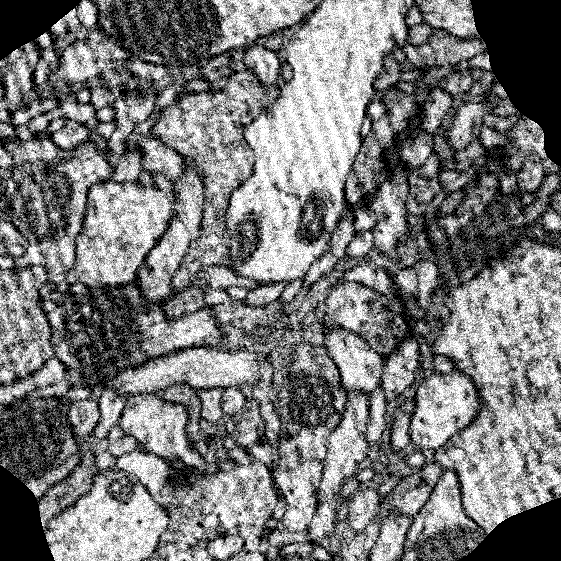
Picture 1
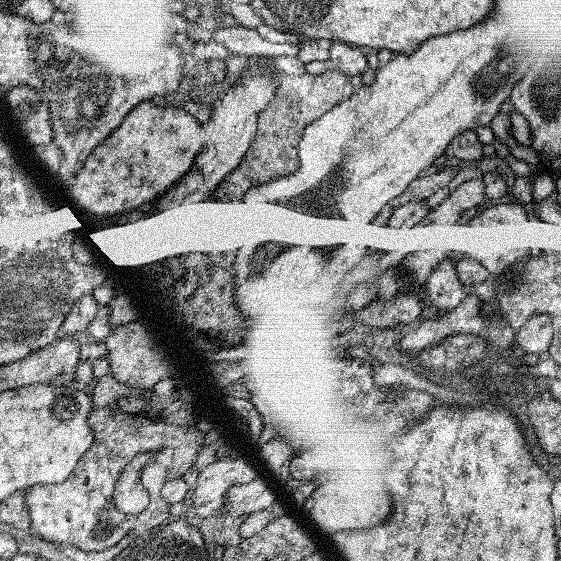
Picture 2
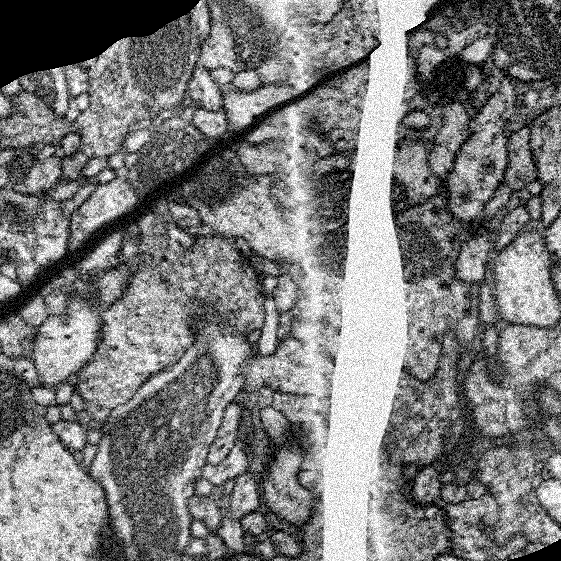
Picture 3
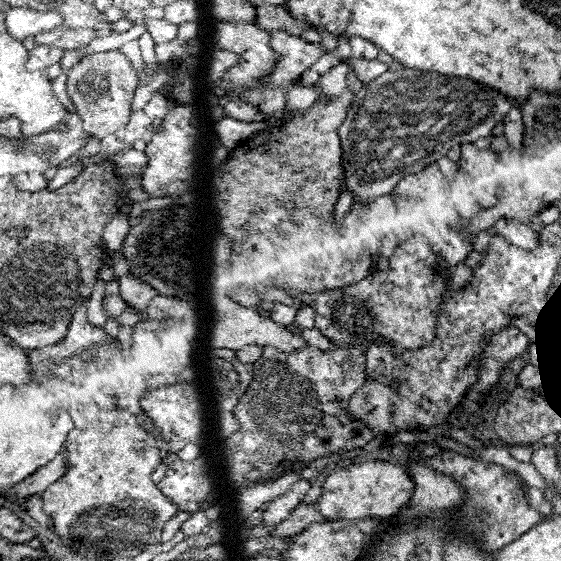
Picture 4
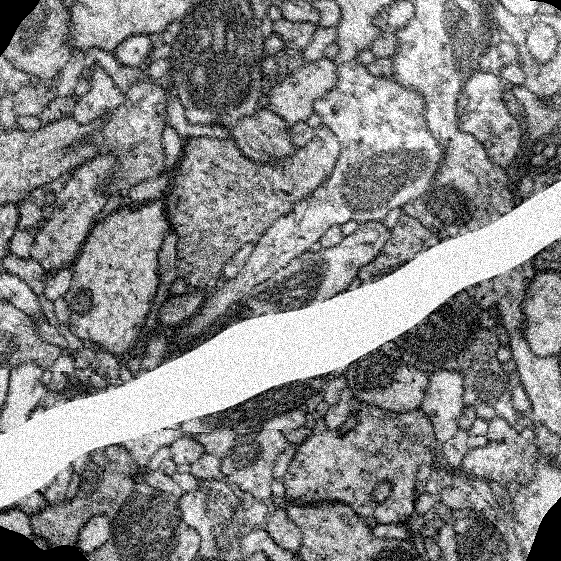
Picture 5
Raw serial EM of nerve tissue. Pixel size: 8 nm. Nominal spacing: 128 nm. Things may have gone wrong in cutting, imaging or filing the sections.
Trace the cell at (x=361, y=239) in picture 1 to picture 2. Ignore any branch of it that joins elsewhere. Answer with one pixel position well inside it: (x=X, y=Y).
(x=363, y=295)

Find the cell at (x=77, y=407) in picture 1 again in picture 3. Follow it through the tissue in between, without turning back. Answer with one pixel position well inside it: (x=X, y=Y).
(x=203, y=91)

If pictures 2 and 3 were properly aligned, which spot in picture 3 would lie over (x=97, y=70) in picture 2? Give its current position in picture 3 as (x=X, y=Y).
(x=15, y=234)

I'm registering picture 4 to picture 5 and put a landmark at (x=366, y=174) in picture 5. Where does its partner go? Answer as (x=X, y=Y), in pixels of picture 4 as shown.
(x=371, y=308)

